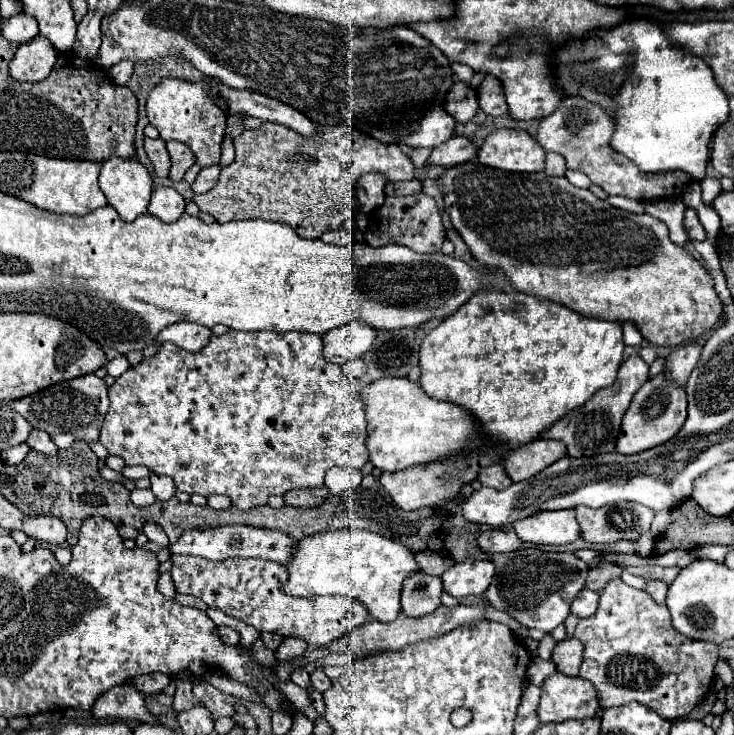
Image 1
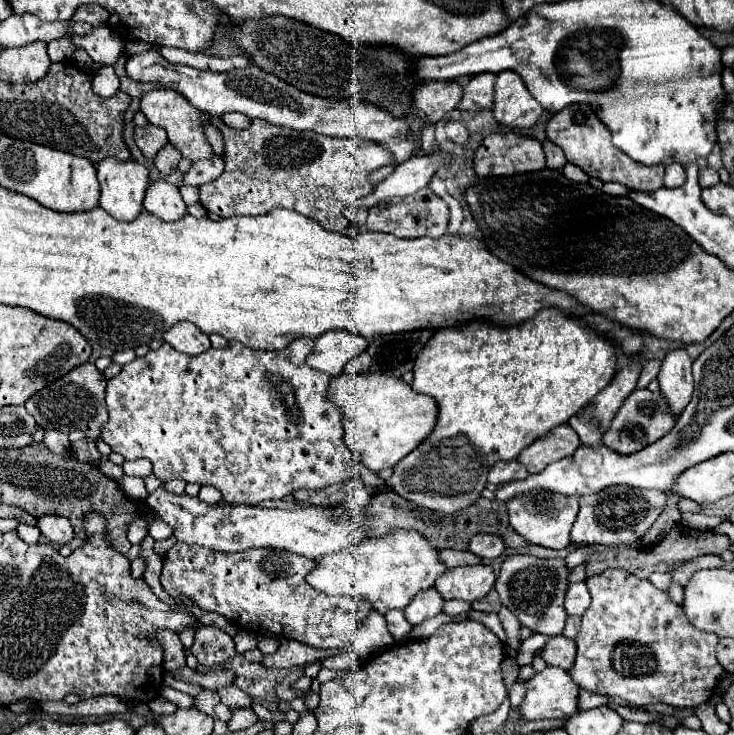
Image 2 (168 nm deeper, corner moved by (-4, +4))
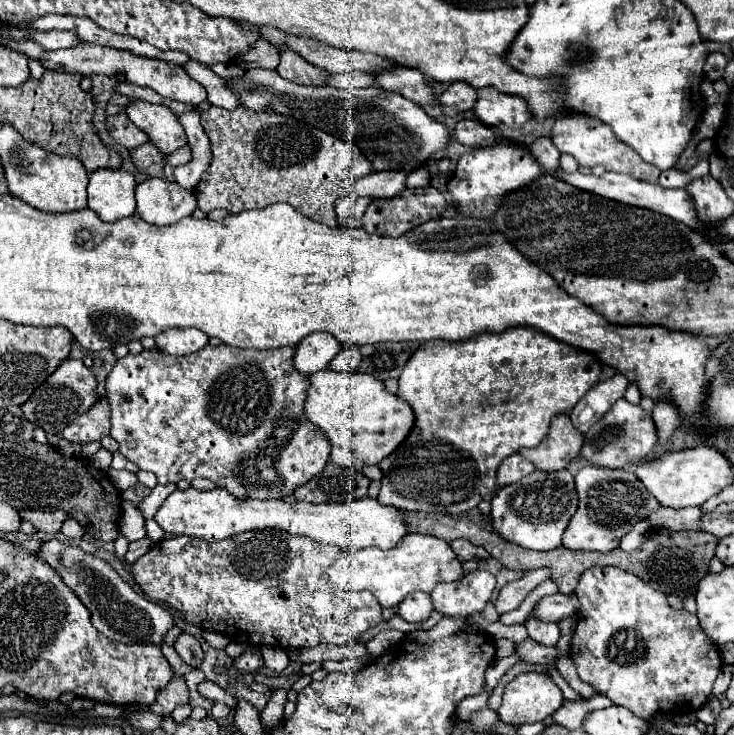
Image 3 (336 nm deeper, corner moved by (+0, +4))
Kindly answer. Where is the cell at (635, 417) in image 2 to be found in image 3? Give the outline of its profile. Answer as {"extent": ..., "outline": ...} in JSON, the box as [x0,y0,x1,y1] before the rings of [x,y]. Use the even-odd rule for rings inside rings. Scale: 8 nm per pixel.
{"extent":[580,398,658,468],"outline":[[[620,398],[608,410],[608,414],[584,434],[584,446],[580,454],[590,464],[596,464],[596,466],[624,468],[630,464],[638,464],[642,458],[646,458],[648,452],[656,448],[656,444],[658,444],[658,432],[652,416],[646,410],[642,410],[642,406],[634,406],[628,400]]]}

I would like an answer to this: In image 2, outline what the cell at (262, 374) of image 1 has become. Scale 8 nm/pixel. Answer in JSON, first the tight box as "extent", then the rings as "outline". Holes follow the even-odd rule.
{"extent":[100,338,360,504],"outline":[[[298,338],[294,340],[288,348],[284,350],[272,350],[272,352],[264,352],[264,350],[254,350],[254,348],[246,348],[240,342],[228,342],[226,348],[210,348],[204,354],[198,356],[188,356],[182,354],[174,348],[170,348],[170,344],[162,344],[158,350],[150,350],[146,356],[142,358],[134,358],[132,362],[128,362],[126,366],[122,366],[122,372],[114,378],[108,380],[106,386],[106,402],[108,402],[108,422],[102,428],[100,438],[112,446],[114,452],[122,454],[126,460],[138,460],[138,458],[148,458],[154,466],[154,476],[160,482],[168,482],[174,478],[180,478],[184,482],[196,482],[196,484],[210,484],[214,488],[218,488],[222,492],[224,502],[228,504],[262,504],[266,500],[282,500],[286,494],[292,494],[294,490],[300,488],[326,488],[330,484],[338,484],[344,482],[352,476],[352,470],[358,468],[360,464],[354,462],[356,458],[352,456],[352,452],[348,450],[346,442],[344,442],[344,430],[342,430],[342,412],[338,412],[338,408],[330,402],[330,398],[326,396],[328,384],[330,384],[330,376],[326,376],[324,372],[318,372],[314,368],[306,366],[306,356],[312,352],[314,340],[312,338]]]}

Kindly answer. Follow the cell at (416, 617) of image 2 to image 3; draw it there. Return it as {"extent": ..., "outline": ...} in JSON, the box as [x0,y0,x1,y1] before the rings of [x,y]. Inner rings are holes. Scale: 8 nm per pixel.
{"extent":[398,592,434,622],"outline":[[[414,592],[410,596],[406,596],[402,600],[402,604],[398,606],[398,614],[406,620],[406,622],[426,622],[428,616],[432,614],[434,606],[430,600],[430,594],[426,592]]]}

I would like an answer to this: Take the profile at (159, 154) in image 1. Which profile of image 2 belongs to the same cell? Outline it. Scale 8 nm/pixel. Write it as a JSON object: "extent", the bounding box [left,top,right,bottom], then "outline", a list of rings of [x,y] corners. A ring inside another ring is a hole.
{"extent":[134,124,168,158],"outline":[[[146,124],[142,128],[134,128],[134,140],[136,140],[138,148],[142,150],[142,154],[146,158],[152,158],[152,156],[156,156],[158,148],[162,148],[168,142],[168,136],[166,136],[166,130]]]}

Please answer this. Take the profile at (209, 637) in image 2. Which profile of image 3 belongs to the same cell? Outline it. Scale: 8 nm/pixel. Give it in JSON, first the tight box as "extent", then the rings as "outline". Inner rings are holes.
{"extent":[176,634,204,666],"outline":[[[180,634],[180,638],[176,640],[176,652],[180,654],[180,658],[188,664],[188,666],[200,666],[204,654],[202,654],[202,646],[200,642],[192,636],[192,634]]]}

